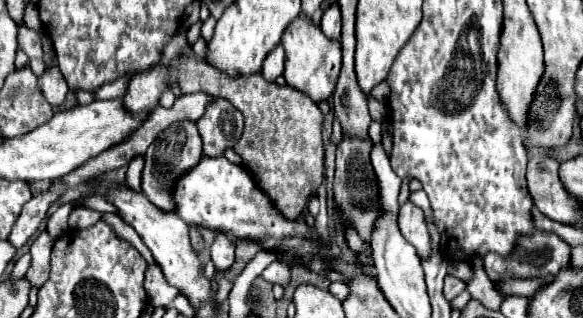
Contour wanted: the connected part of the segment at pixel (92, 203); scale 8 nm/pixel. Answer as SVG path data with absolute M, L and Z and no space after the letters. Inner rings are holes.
M98 194L98 196L90 196L90 200L86 200L84 206L90 206L90 208L94 208L94 210L98 210L98 212L110 212L110 214L120 216L120 212L116 210L116 206L114 206L114 204L108 204L106 196L102 196L102 194Z

